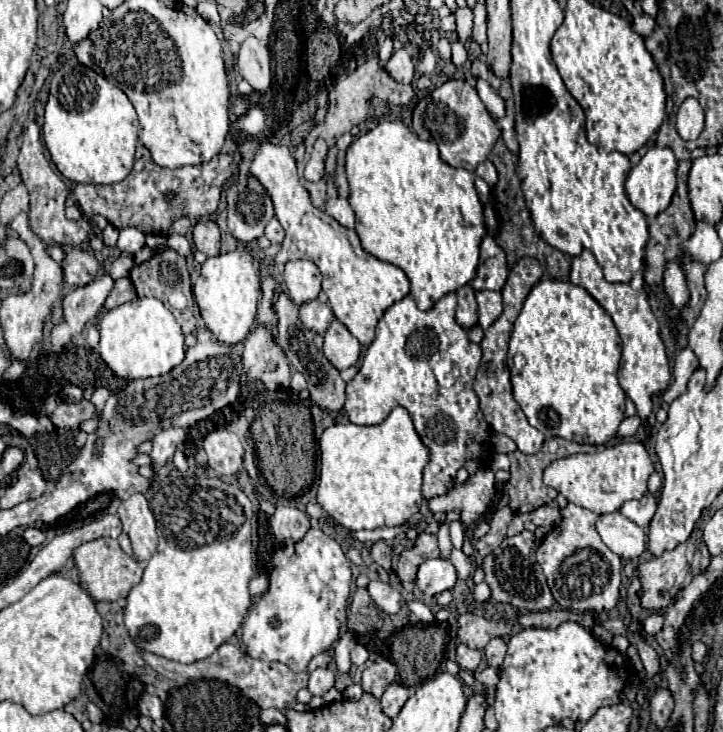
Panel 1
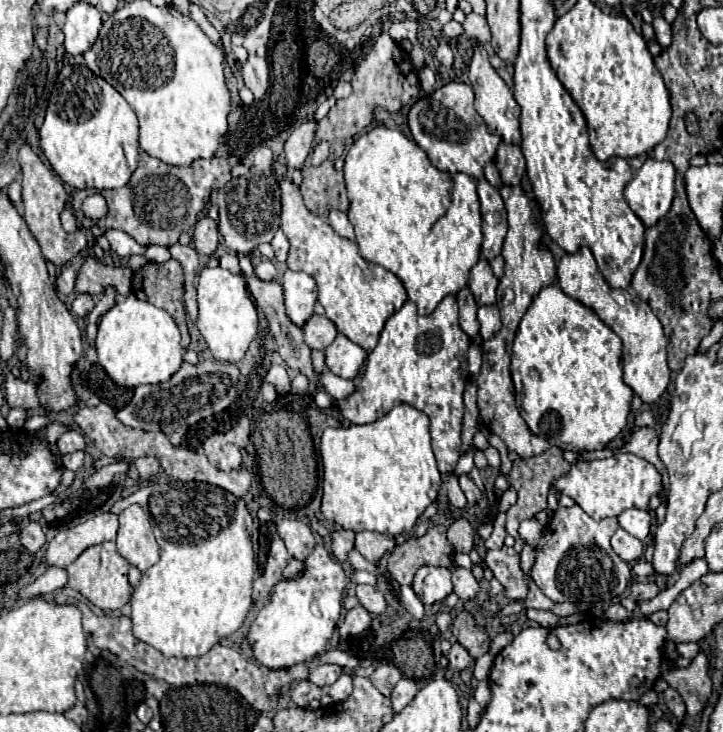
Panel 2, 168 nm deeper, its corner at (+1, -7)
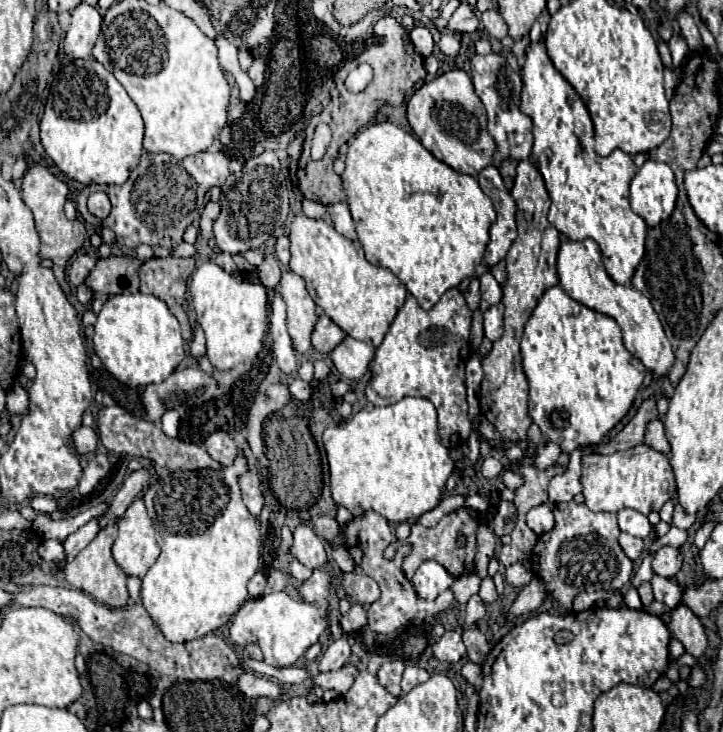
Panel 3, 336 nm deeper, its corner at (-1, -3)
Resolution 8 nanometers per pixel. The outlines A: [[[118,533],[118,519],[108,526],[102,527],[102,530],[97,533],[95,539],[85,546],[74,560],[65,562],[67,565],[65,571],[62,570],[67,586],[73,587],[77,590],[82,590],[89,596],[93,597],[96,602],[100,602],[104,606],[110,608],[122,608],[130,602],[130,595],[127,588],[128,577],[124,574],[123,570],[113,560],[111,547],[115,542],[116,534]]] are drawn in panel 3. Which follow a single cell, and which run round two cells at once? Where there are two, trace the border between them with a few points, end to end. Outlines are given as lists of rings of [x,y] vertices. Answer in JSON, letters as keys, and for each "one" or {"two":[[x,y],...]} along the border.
{"A":"one"}

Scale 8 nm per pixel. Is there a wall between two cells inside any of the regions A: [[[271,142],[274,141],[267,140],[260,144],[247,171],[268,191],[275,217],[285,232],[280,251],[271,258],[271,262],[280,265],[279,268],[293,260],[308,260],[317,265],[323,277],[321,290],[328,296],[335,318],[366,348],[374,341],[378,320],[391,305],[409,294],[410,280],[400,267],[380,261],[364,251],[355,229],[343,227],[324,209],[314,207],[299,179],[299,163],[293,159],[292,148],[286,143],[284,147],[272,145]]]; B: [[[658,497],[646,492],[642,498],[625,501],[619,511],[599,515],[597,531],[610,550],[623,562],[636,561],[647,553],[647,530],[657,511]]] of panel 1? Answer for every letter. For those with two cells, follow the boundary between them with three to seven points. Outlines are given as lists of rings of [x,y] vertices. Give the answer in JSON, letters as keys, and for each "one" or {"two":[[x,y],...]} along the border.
{"A":"one","B":{"two":[[619,512],[633,521],[646,532]]}}

